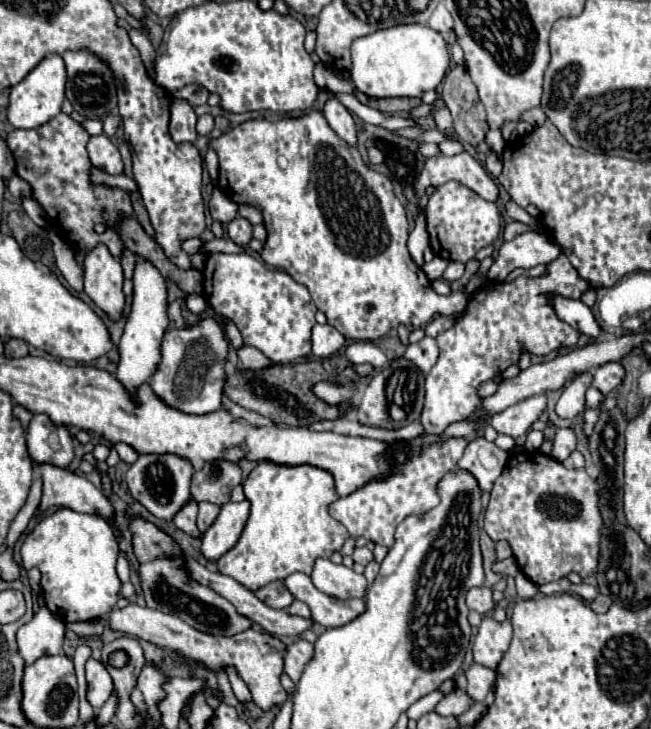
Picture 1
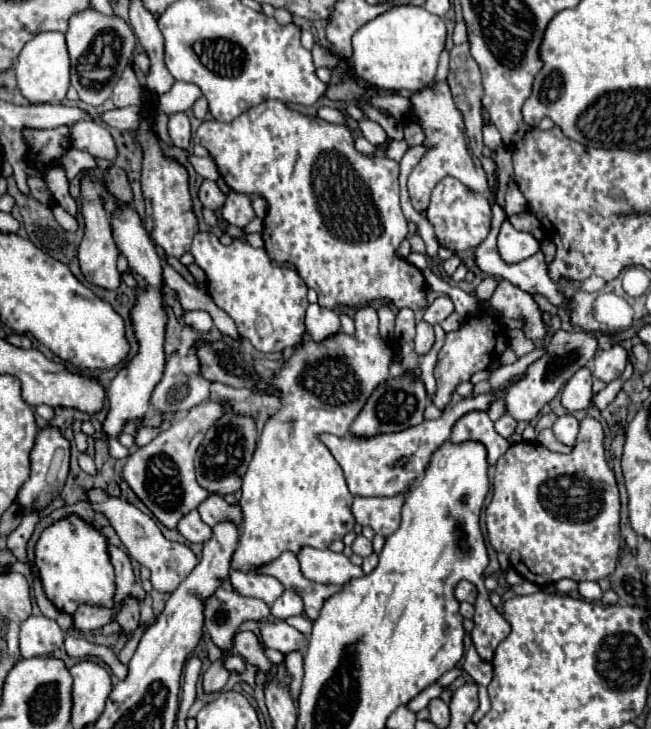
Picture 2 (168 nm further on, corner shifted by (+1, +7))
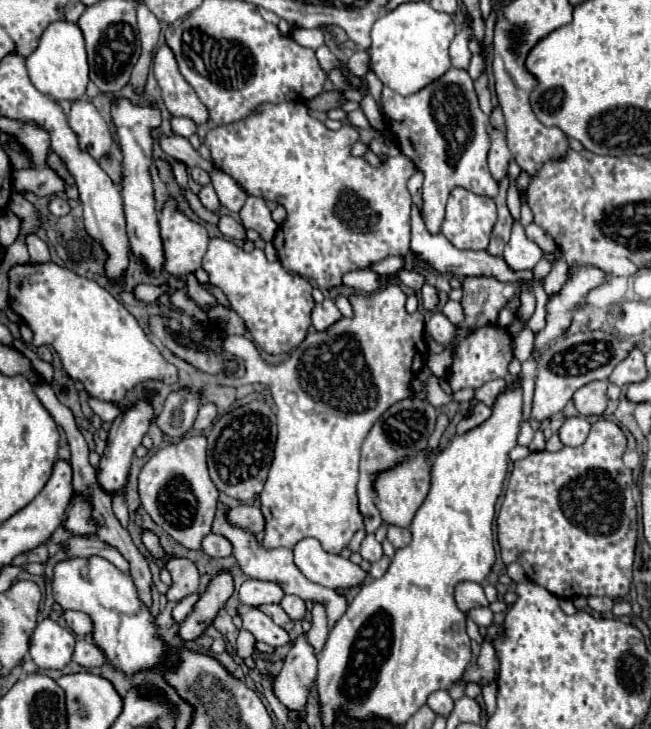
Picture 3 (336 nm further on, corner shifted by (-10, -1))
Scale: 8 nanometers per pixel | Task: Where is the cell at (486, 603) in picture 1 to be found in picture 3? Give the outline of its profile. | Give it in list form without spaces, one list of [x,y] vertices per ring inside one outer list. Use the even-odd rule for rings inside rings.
[[[470,581],[460,583],[454,591],[454,597],[456,597],[458,609],[464,613],[468,613],[474,607],[488,607],[488,599],[482,591],[482,585],[478,583],[470,583]]]

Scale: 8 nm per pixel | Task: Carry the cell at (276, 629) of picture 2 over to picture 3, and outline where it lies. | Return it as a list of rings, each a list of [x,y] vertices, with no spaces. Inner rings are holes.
[[[240,605],[238,615],[242,617],[244,629],[248,629],[256,637],[256,641],[264,641],[272,647],[284,647],[290,643],[288,631],[284,627],[276,625],[268,615],[258,611],[256,607]]]

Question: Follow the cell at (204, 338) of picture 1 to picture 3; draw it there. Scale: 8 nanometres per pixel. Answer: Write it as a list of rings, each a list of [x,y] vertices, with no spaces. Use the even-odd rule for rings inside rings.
[[[180,387],[166,397],[162,413],[156,417],[158,427],[172,439],[184,437],[198,415],[200,409],[200,395],[190,391],[188,387]]]

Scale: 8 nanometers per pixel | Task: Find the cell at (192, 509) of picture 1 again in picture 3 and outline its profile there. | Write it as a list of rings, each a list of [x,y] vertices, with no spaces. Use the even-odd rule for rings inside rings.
[[[208,533],[202,541],[202,551],[210,557],[228,557],[228,555],[232,555],[232,543],[226,537]]]

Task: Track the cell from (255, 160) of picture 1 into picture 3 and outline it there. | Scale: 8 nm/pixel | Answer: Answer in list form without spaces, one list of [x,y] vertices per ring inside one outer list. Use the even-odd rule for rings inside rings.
[[[300,101],[262,105],[248,119],[214,127],[206,135],[206,145],[212,151],[214,165],[228,173],[248,195],[276,201],[286,209],[286,221],[278,227],[274,249],[286,271],[300,273],[318,283],[320,289],[342,285],[342,277],[350,271],[368,269],[372,263],[388,255],[406,255],[410,251],[410,211],[412,199],[406,181],[414,175],[416,165],[406,155],[390,157],[380,167],[372,167],[364,157],[352,155],[352,145],[358,141],[358,131],[344,125],[338,131],[328,129],[322,121],[308,113]]]

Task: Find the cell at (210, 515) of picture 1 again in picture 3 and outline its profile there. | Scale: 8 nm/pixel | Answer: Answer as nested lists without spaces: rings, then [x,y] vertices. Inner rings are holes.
[[[236,505],[226,513],[228,525],[236,525],[238,529],[248,529],[250,533],[264,531],[264,517],[258,507],[252,505]]]

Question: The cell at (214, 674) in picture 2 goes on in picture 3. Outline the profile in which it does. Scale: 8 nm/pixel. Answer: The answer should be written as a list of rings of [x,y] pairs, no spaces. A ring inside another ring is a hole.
[[[242,629],[238,635],[238,641],[236,641],[236,655],[240,659],[244,659],[244,657],[250,657],[252,653],[254,653],[254,637],[252,637],[252,633]]]

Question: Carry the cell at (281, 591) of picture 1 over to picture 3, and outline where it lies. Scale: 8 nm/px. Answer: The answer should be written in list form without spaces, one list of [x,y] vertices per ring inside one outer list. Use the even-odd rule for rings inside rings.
[[[246,579],[240,587],[240,601],[244,605],[264,605],[264,603],[280,603],[284,597],[284,591],[280,585],[270,581],[258,581],[258,579]]]

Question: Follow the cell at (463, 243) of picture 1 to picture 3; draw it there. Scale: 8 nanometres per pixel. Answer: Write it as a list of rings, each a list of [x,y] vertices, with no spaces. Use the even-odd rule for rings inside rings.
[[[452,189],[446,205],[442,235],[456,249],[486,249],[496,223],[496,205],[468,189]]]

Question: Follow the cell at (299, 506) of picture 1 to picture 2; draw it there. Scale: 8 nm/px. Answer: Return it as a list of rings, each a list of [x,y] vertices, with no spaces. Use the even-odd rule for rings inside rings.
[[[357,307],[353,319],[353,335],[345,335],[343,331],[339,331],[323,341],[313,341],[309,335],[305,335],[303,341],[297,345],[295,353],[285,361],[281,369],[273,373],[269,381],[271,387],[279,391],[281,409],[277,409],[267,419],[255,455],[243,477],[243,495],[239,499],[239,505],[243,507],[243,533],[239,539],[239,547],[233,553],[233,569],[257,571],[257,565],[265,565],[277,559],[283,551],[297,553],[301,545],[327,549],[333,541],[343,539],[345,533],[353,531],[353,495],[347,489],[341,465],[333,459],[331,451],[323,445],[319,435],[331,433],[337,437],[345,437],[349,433],[349,425],[359,415],[375,387],[389,379],[389,365],[395,357],[395,349],[391,347],[389,339],[383,339],[379,335],[379,319],[375,307]]]

